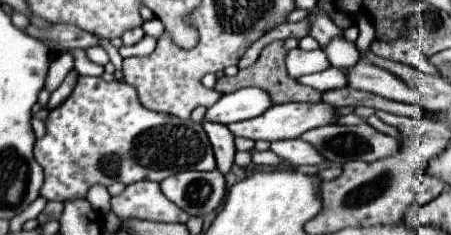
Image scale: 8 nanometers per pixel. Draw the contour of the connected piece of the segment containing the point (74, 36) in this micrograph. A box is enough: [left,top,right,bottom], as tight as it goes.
[27,24,99,48]

